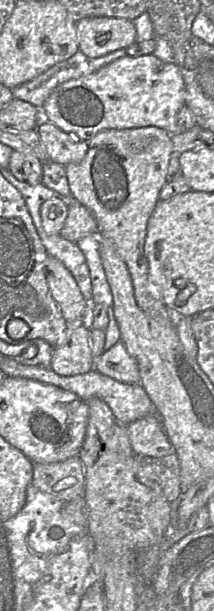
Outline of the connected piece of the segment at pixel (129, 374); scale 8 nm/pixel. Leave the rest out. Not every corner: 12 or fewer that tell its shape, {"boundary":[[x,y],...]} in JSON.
{"boundary":[[122,342],[97,357],[94,369],[121,383],[140,383],[137,361]]}

